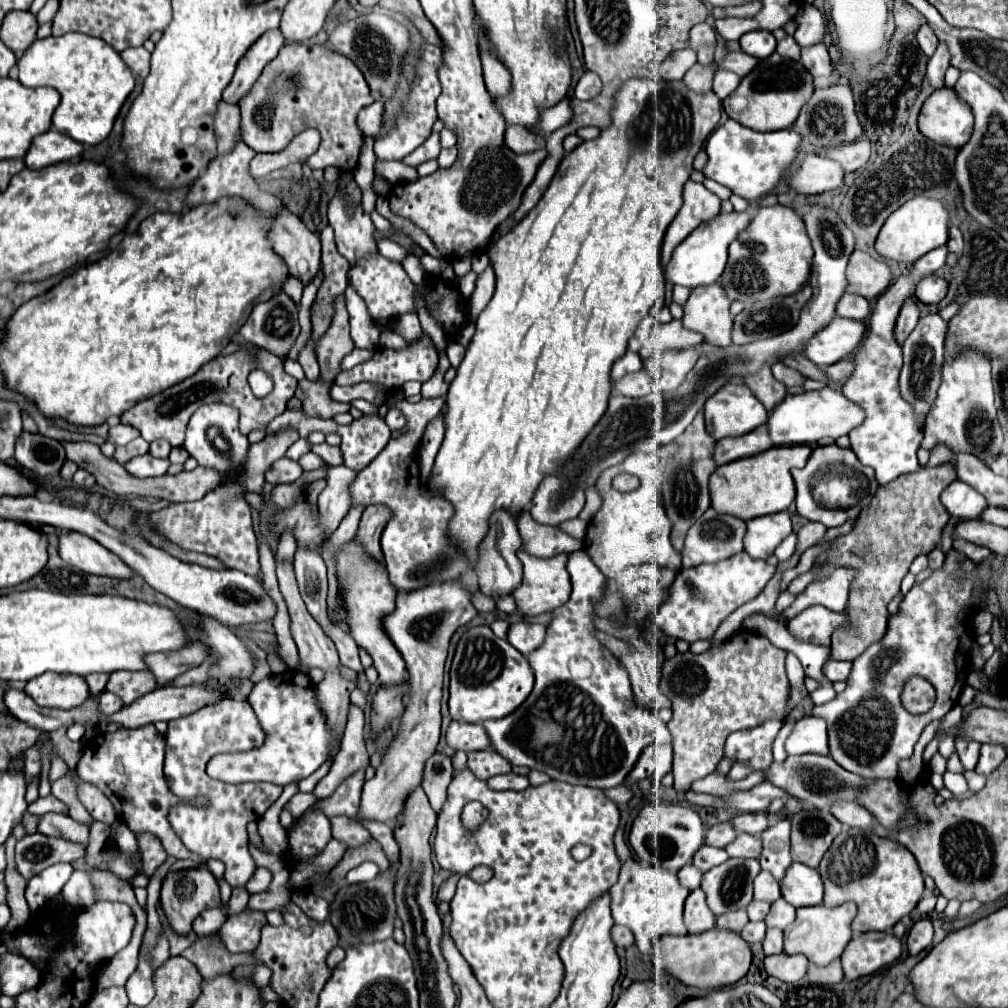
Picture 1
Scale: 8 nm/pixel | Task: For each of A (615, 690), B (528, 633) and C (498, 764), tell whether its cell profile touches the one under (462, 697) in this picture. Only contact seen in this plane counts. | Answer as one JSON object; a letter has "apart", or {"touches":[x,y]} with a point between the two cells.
{"A":{"touches":[526,696]},"B":{"touches":[515,648]},"C":"apart"}

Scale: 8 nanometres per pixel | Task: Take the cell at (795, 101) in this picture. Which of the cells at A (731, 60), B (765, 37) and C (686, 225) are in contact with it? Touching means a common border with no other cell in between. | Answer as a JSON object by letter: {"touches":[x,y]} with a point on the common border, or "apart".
{"A":{"touches":[751,71]},"B":{"touches":[768,56]},"C":"apart"}

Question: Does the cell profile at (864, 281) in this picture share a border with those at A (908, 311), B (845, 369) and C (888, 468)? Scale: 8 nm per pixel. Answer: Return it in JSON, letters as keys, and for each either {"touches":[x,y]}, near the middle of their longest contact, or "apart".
{"A":"apart","B":"apart","C":{"touches":[886,288]}}

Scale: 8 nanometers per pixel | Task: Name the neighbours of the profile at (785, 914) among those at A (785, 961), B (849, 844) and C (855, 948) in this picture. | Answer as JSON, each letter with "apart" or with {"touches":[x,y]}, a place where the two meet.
{"A":"apart","B":"apart","C":"apart"}

